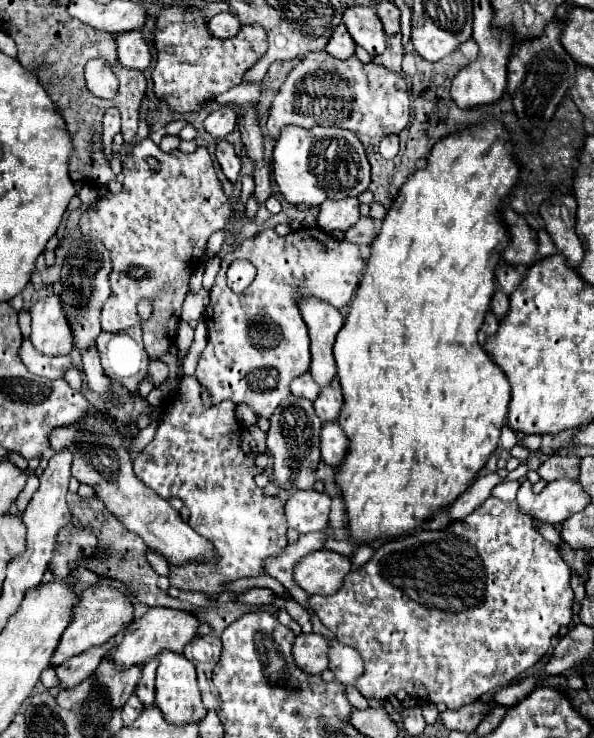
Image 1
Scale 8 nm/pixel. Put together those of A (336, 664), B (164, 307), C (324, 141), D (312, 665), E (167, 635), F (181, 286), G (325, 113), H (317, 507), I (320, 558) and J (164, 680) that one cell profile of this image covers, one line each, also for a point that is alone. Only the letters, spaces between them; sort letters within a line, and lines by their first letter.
A
B F
C
D
E
G
H
I
J

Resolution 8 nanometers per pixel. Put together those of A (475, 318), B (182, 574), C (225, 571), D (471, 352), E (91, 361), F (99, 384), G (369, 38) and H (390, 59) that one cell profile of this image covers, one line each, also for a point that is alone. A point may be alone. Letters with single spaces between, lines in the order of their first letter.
A D
B C
E F
G
H

